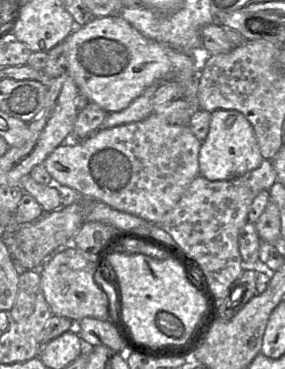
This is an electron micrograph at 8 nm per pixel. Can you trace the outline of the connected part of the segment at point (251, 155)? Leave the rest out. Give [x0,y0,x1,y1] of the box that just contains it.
[199,109,264,181]

